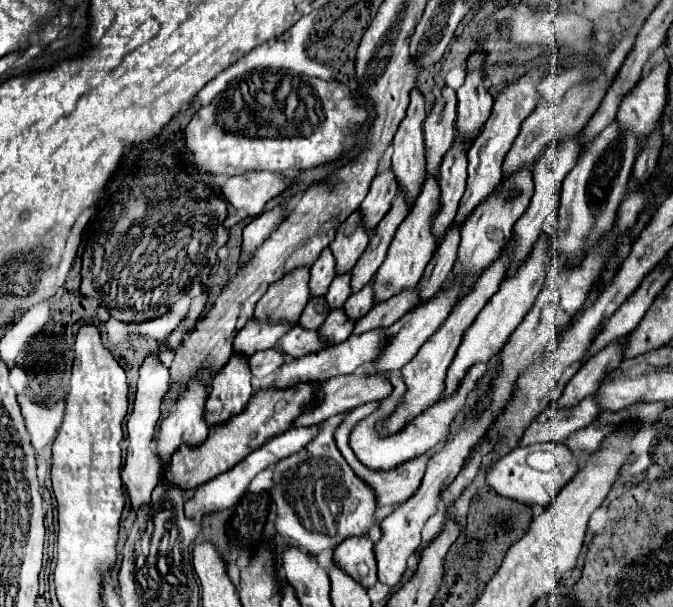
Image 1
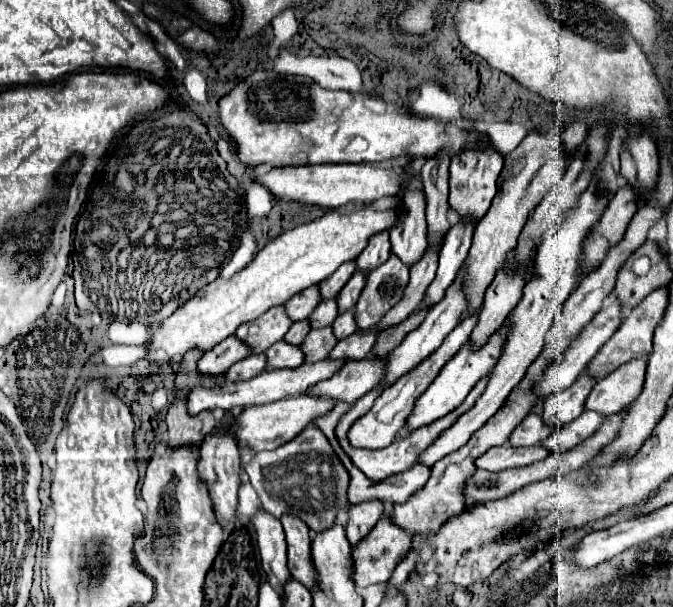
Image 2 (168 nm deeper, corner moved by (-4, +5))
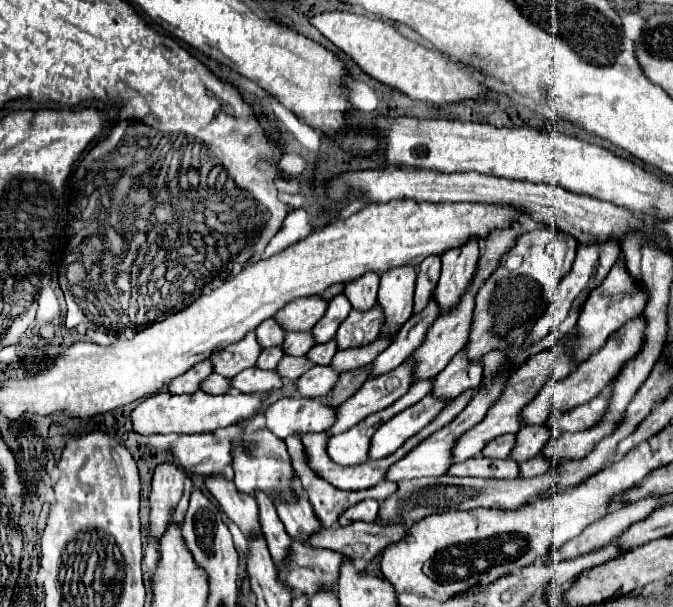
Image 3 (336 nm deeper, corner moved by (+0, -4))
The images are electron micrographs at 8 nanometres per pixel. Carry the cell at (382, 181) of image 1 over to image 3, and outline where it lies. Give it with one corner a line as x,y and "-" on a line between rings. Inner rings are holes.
374,271
362,275
360,279
348,281
344,287
344,295
350,299
354,309
370,309
376,303
376,293
380,287
380,277

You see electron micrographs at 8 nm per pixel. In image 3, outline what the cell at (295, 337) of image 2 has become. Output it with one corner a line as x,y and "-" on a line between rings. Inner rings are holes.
282,345
278,347
268,347
260,353
258,361
256,361
256,367
260,369
276,369
276,363
280,363
280,359
284,357
284,349

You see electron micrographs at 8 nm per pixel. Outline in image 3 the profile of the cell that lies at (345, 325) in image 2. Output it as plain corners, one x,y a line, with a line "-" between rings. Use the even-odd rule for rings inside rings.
330,339
328,343
314,345
314,347
308,351
308,357
310,357
316,365
328,365
334,355
336,355
336,339

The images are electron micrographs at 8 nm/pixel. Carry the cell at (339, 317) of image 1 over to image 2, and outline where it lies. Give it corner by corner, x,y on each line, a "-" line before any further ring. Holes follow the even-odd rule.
320,328
310,330
310,334
300,344
300,350
304,352
304,362
314,364
320,360
326,360
328,352
336,346
336,338
332,338
332,328

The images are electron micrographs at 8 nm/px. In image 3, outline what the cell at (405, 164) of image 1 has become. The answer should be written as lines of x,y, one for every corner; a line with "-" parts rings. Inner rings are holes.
394,267
392,271
384,271
384,275
380,277
378,301
384,307
384,315
386,315
386,323
382,327
384,333
392,335
412,315
414,287
416,287
414,267

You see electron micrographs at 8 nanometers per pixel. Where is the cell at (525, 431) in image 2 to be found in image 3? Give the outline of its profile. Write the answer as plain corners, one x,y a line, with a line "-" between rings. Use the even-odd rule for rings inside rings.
500,435
484,447
482,455
490,459
506,459
512,453
512,447
516,447
516,435

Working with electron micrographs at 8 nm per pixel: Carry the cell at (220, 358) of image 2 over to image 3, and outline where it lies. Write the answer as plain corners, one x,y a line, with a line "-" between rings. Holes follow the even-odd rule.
202,361
198,365
194,365
192,369
188,369
186,373
178,375
176,379
172,379
172,383
168,385
168,391
180,395
180,393
194,393
200,389
200,383
212,375
212,363

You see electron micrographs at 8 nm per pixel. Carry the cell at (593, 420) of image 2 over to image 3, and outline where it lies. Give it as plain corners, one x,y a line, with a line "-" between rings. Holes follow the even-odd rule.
536,455
520,465
520,477
536,477
536,475
546,473
550,467
552,467
552,463
548,463
548,459
544,459
544,455

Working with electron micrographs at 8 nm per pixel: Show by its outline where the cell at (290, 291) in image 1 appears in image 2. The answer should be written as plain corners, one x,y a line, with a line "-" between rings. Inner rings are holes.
284,306
272,308
266,314
262,314
256,322
248,322
236,330
236,338
242,340
246,346
250,346
252,354
262,354
272,344
284,338
292,322
288,322
288,316
284,314

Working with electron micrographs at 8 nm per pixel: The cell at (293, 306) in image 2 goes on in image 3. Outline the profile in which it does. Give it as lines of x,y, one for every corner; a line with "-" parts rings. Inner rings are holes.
266,319
264,323
260,323
260,327
256,327
256,337
260,341
262,347
274,347
274,345
282,345
284,343
284,327
280,327
280,323
276,323
276,319

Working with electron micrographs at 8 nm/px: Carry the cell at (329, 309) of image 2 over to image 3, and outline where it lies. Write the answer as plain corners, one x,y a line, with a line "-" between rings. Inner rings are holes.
290,331
286,333
286,339
284,339
284,353
288,355
306,355
312,345
316,345
316,341
312,339
312,333
310,331

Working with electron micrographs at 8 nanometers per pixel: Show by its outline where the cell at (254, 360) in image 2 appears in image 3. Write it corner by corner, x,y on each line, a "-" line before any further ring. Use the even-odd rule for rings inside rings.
210,375
202,385
200,389
206,391
206,393
212,393
212,395
224,395
230,391
230,379
224,379
222,375

